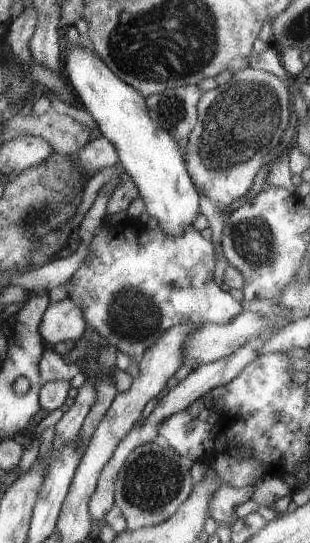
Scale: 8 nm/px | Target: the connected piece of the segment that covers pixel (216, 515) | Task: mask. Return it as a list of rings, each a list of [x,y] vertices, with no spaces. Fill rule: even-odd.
[[[218,484],[214,496],[210,500],[210,512],[214,521],[220,526],[234,526],[236,524],[236,508],[248,502],[254,494],[256,484],[246,485],[241,488]]]

